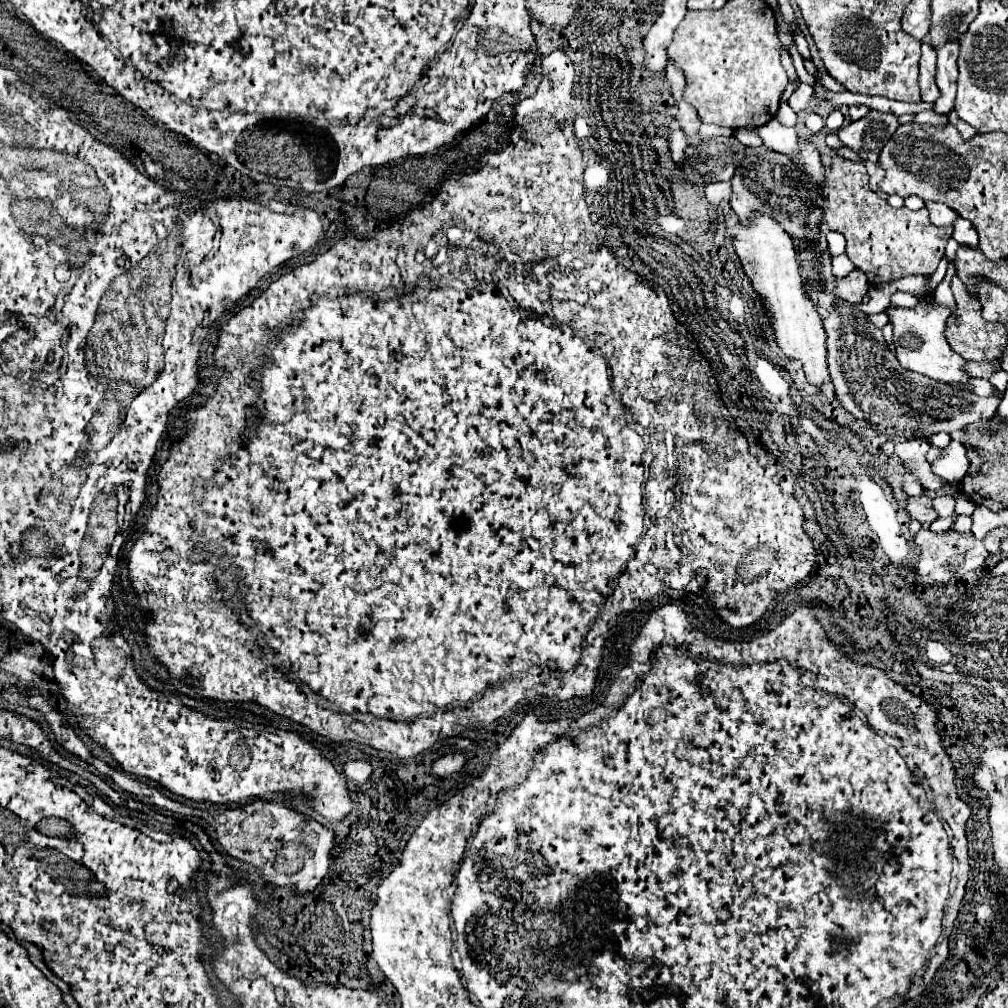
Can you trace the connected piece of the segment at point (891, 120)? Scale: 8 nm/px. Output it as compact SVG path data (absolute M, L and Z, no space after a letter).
M871 111L865 119L849 123L837 135L845 147L857 151L864 161L877 162L883 145L897 129L897 115Z

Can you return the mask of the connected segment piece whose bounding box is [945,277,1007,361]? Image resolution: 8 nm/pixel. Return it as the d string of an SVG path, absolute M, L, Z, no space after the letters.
M953 277L951 289L953 289L953 295L955 295L955 301L957 301L957 311L947 321L947 331L945 331L947 341L967 361L983 361L983 359L991 361L991 359L1001 357L1003 349L1007 347L1007 325L1001 323L1001 321L995 321L995 323L985 321L983 315L981 315L981 303L967 295L965 285L961 283L959 277Z

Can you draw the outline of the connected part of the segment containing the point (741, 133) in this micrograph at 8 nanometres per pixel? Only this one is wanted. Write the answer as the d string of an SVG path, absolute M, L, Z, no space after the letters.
M739 129L739 131L737 131L737 139L739 139L741 143L747 143L749 147L757 147L757 145L763 143L755 129Z

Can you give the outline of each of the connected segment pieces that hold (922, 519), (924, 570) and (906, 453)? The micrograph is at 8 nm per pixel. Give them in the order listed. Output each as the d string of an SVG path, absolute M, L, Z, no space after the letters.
M925 495L921 497L909 497L909 503L907 503L907 513L911 519L917 519L919 523L933 523L935 519L939 519L939 515L935 513L933 509L933 501Z
M919 531L913 539L915 547L919 549L919 559L915 563L917 571L917 581L925 585L943 585L953 577L963 577L969 571L981 569L985 565L985 559L989 557L989 551L985 549L983 541L975 539L971 531L959 533L959 531L943 531L943 533L933 533L933 531Z
M925 437L917 439L907 439L895 445L895 455L909 467L909 471L919 477L923 487L933 487L933 485L945 485L945 481L933 473L929 461L925 459L927 451L931 449L931 443Z

